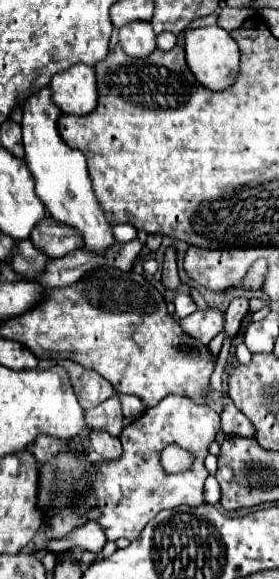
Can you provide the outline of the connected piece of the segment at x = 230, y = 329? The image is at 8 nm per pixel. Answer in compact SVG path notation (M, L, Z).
M234 298L234 300L230 302L230 306L228 306L228 310L226 310L226 314L224 314L224 318L226 318L224 330L210 342L212 354L218 354L218 352L220 352L220 348L222 348L222 344L224 344L226 338L234 338L234 336L238 334L240 322L242 322L248 313L249 300L246 300L246 298Z

